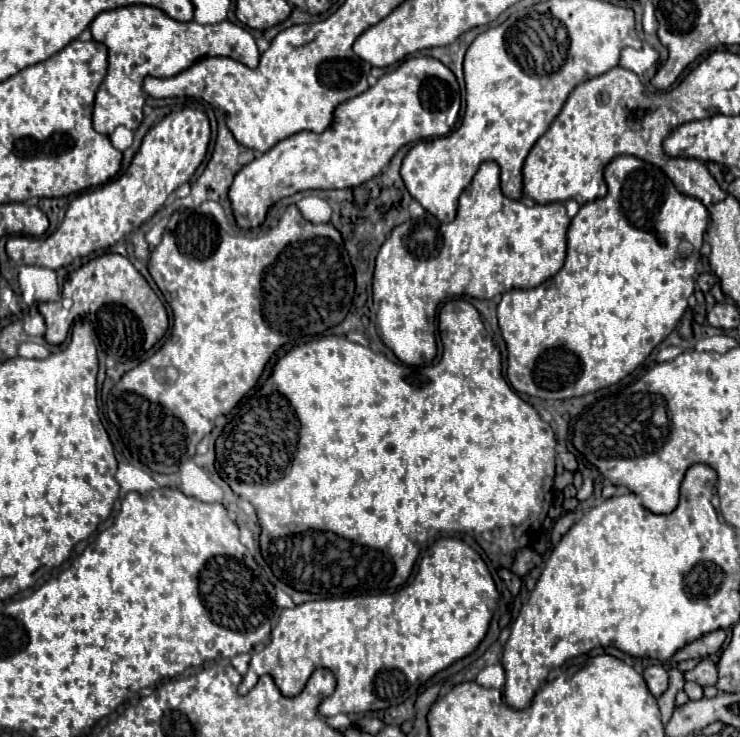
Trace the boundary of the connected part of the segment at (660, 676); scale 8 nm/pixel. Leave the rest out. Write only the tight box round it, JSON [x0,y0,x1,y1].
[644,666,668,698]

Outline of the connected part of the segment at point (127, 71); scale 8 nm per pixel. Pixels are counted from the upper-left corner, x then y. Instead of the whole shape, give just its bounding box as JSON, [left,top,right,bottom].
[90,6,260,136]

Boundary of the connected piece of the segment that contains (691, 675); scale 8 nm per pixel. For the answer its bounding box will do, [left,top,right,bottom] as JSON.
[684,658,718,688]

